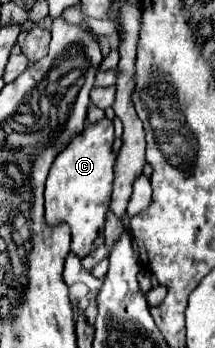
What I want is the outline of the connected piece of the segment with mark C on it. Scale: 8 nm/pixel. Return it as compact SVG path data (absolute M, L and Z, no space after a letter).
M101 119L87 125L51 165L45 187L45 221L51 227L59 223L67 223L71 227L71 253L79 259L93 253L105 241L105 213L111 201L115 159L113 123L109 119Z

